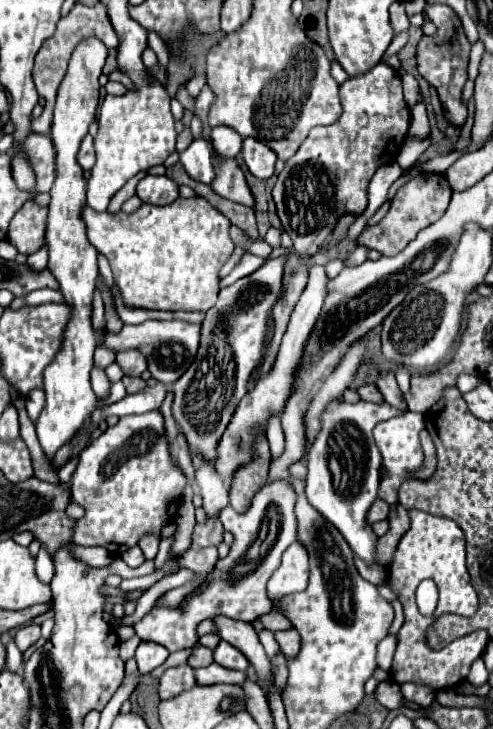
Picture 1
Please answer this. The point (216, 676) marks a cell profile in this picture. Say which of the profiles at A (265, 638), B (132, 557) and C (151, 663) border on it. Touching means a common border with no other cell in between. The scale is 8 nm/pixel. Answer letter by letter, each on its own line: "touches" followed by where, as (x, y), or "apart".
A: apart
B: apart
C: apart

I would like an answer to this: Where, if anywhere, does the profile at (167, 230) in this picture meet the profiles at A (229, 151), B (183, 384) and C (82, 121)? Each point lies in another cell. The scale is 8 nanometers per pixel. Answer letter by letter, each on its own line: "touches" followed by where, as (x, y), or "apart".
A: apart
B: touches (216, 301)
C: touches (86, 230)

